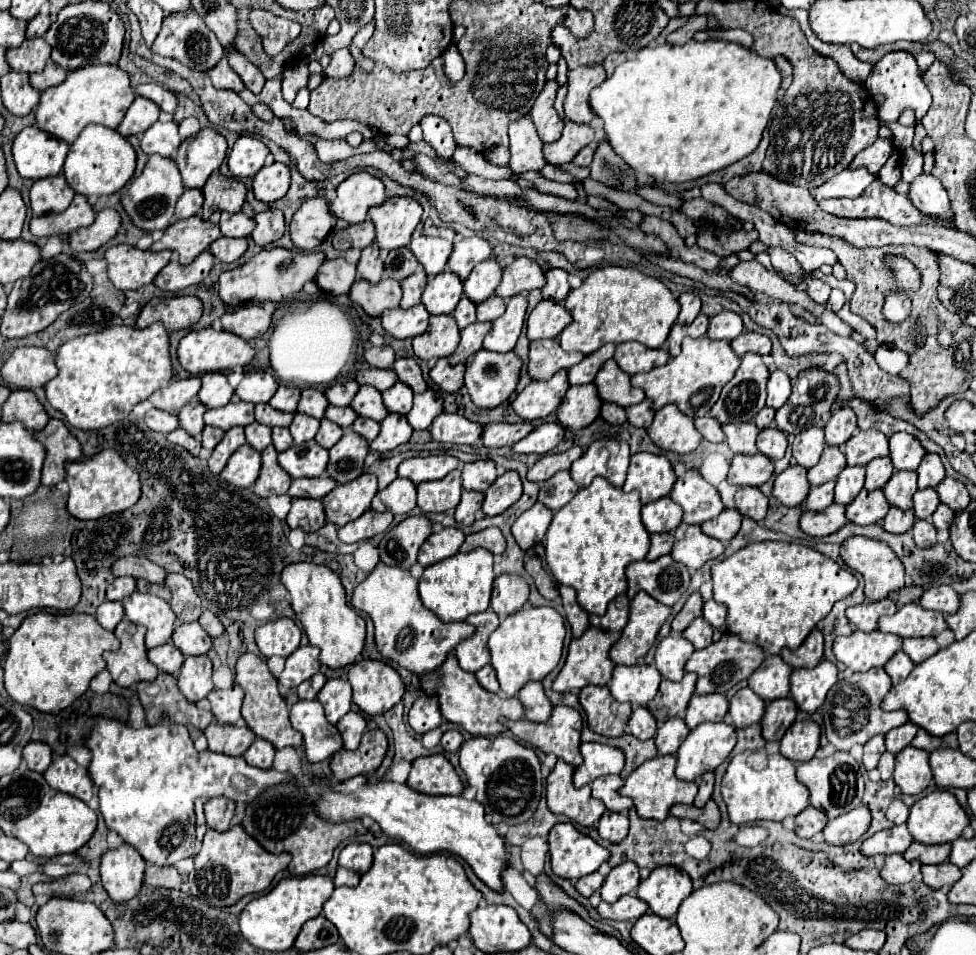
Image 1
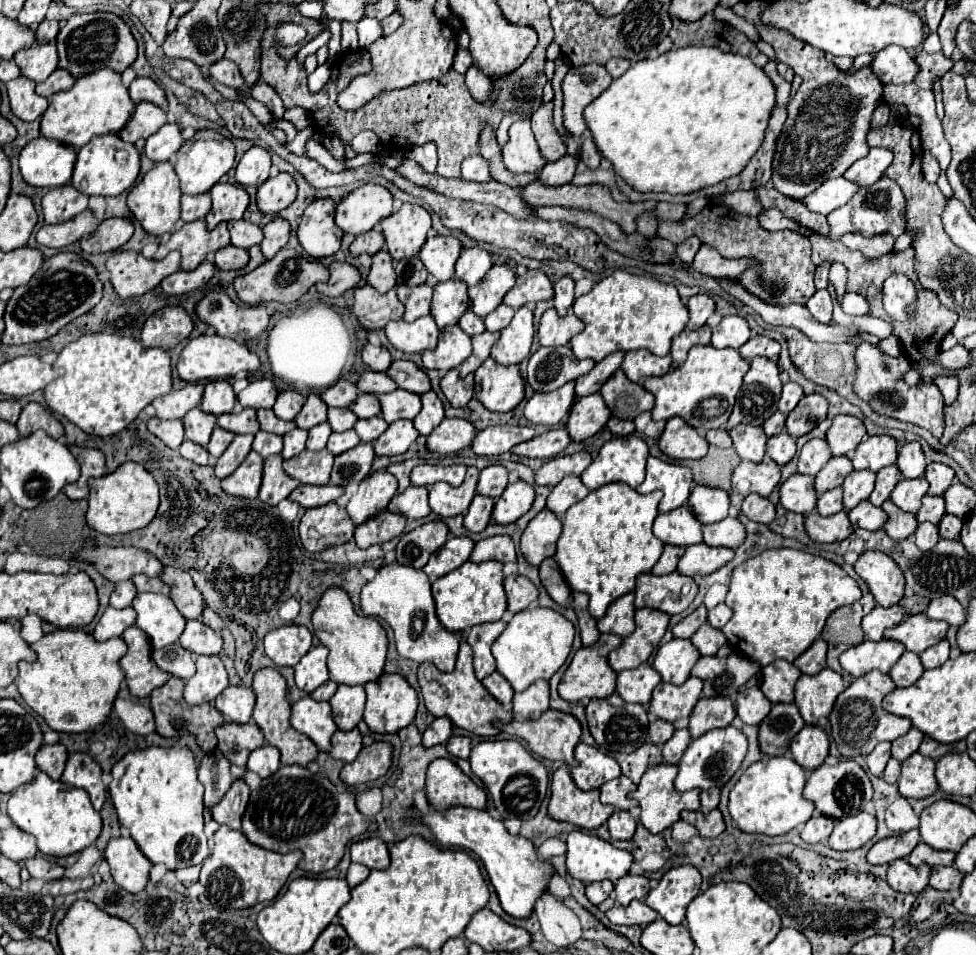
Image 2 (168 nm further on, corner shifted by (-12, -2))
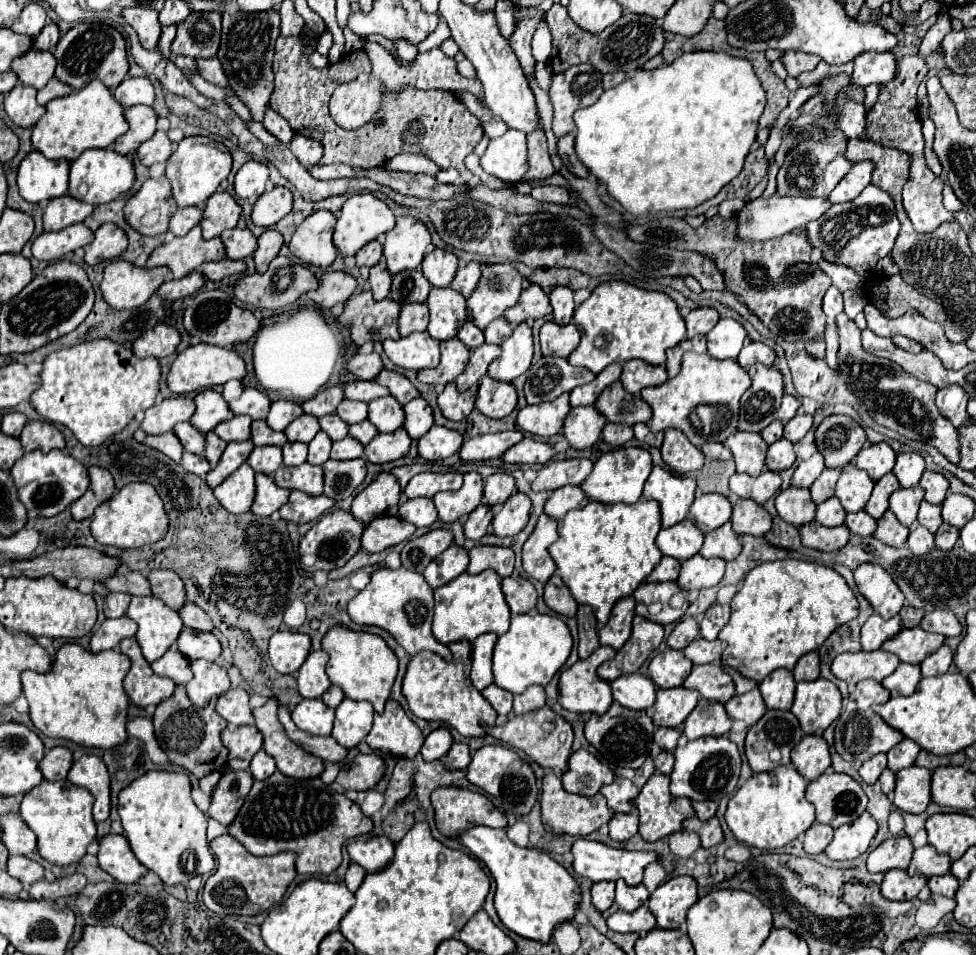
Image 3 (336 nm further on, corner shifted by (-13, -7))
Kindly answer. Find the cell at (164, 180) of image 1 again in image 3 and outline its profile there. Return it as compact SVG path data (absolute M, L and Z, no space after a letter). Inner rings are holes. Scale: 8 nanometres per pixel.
M166 175L148 179L124 207L124 217L132 229L142 235L154 237L168 231L170 217L178 209L172 197L172 185Z

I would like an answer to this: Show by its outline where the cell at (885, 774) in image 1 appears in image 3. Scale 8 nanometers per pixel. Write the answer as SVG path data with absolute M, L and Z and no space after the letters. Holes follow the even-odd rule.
M884 769L884 771L882 771L882 775L880 775L880 779L878 779L878 783L880 783L880 789L882 789L882 793L886 793L886 795L892 795L892 791L894 791L894 783L896 783L896 779L894 779L894 773L892 773L890 769Z

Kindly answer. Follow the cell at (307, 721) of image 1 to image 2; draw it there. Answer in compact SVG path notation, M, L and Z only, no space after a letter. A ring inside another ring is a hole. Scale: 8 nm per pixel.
M305 696L291 706L291 726L309 736L317 748L325 752L331 748L331 736L337 730L329 702L315 702L311 696Z

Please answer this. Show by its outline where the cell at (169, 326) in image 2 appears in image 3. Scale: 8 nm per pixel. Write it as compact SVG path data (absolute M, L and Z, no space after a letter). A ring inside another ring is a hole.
M158 323L156 327L144 331L136 343L132 345L132 351L136 353L136 357L168 357L176 351L176 347L180 345L182 337L178 333L176 327L166 325L166 323Z

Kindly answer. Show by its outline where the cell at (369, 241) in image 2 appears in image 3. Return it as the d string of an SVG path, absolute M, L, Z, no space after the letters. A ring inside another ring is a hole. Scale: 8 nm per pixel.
M370 241L368 245L364 245L364 249L360 249L360 253L356 253L356 265L376 265L382 259L382 245L378 241Z

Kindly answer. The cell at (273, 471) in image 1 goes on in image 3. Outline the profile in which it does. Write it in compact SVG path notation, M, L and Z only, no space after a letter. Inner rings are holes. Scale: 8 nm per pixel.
M256 473L256 499L250 511L262 517L272 515L288 501L288 497L290 497L290 491L284 487L278 487L272 475Z

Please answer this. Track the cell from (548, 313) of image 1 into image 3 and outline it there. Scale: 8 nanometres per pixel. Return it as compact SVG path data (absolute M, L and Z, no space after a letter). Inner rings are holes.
M546 321L540 329L542 355L568 357L578 343L580 343L580 331L572 323L556 325L554 321Z

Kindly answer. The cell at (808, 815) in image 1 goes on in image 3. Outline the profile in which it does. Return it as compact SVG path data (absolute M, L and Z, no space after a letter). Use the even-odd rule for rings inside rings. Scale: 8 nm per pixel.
M816 821L808 829L808 833L804 833L804 849L806 849L806 853L810 853L810 855L822 853L828 847L828 843L832 841L832 833L834 833L834 829L830 825L822 825L822 823Z

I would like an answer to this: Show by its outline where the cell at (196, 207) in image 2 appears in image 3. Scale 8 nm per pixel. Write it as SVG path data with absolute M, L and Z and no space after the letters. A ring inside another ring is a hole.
M184 207L184 209L178 209L174 215L172 215L172 221L170 221L170 231L174 235L186 235L194 225L200 223L200 219L204 217L204 209L202 207Z

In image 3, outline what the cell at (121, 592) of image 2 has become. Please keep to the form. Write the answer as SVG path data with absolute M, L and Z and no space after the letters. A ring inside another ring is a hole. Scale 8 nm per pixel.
M108 593L106 595L106 605L104 605L106 617L122 617L122 615L126 615L130 599L132 597L128 593Z

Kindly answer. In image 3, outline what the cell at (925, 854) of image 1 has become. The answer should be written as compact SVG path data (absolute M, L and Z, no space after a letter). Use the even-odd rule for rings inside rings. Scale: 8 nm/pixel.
M924 845L914 851L908 873L910 875L926 875L926 877L944 875L950 871L950 865L952 865L952 861L948 855L940 855L940 853L936 853L936 849L932 849L932 845Z

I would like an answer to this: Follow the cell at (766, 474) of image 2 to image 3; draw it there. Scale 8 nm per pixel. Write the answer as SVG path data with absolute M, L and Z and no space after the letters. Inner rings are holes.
M764 471L758 477L744 475L744 473L734 473L730 477L730 489L742 499L752 499L760 505L764 505L778 489L780 489L780 475L774 471Z

